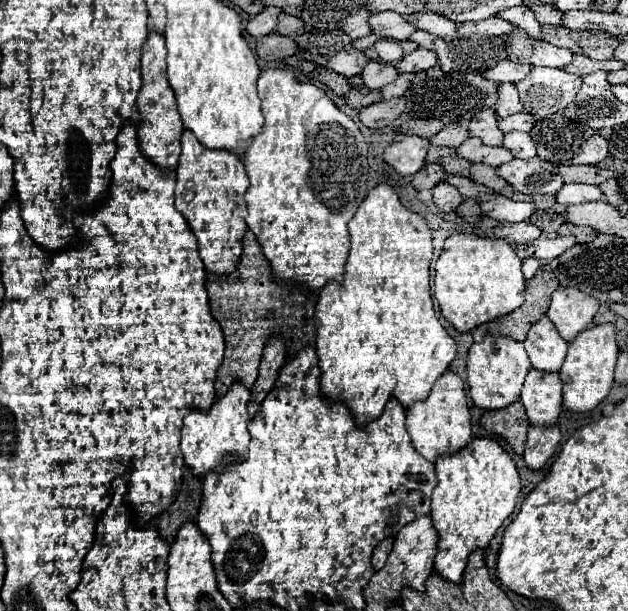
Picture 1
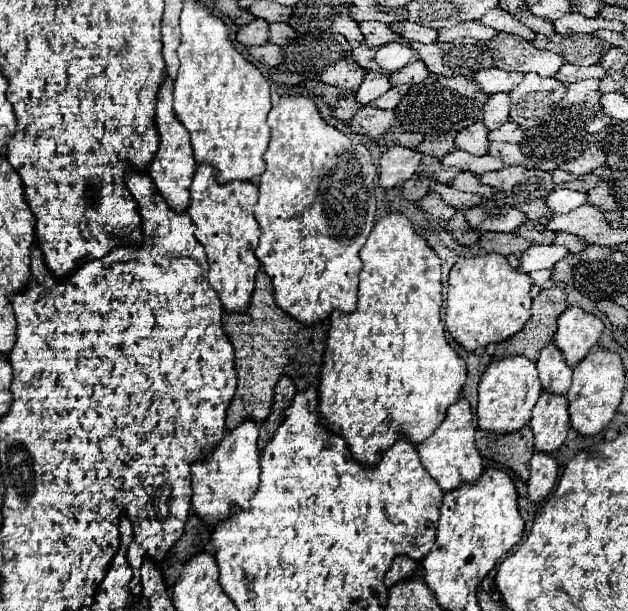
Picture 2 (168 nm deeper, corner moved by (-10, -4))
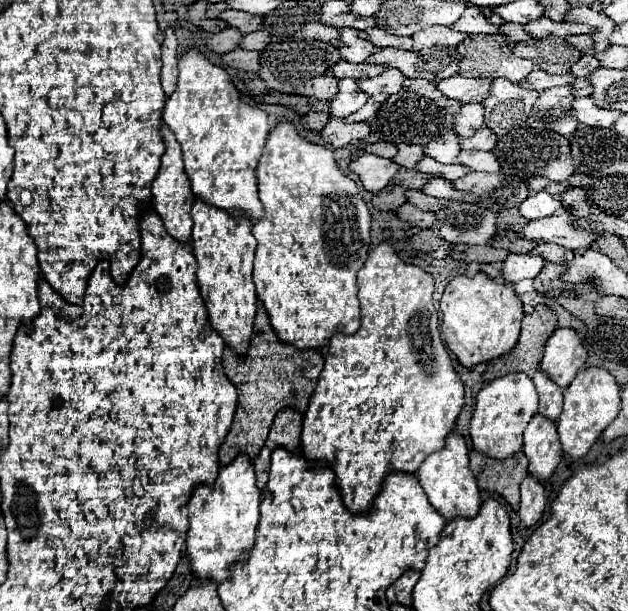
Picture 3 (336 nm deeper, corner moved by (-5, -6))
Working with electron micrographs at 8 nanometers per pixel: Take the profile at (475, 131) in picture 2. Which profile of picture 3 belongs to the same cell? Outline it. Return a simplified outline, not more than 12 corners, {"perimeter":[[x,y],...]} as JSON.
{"perimeter":[[455,131],[425,145],[425,155],[441,163],[455,163],[461,139]]}

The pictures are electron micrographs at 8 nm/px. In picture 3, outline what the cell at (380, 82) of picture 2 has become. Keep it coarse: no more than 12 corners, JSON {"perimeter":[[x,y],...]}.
{"perimeter":[[339,79],[329,105],[333,117],[347,117],[367,103],[357,79]]}

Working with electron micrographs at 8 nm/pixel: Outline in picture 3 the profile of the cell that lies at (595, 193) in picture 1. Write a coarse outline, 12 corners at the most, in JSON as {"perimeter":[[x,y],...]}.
{"perimeter":[[539,191],[519,205],[527,219],[541,219],[561,209],[561,199]]}

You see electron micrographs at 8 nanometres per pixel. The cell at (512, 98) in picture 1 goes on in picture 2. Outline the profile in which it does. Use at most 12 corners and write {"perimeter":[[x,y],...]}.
{"perimeter":[[490,95],[484,105],[484,127],[494,131],[508,121],[510,97]]}

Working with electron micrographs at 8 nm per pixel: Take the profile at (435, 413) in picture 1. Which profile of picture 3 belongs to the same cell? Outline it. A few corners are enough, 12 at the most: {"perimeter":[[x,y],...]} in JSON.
{"perimeter":[[459,431],[417,473],[445,517],[473,517],[481,493]]}

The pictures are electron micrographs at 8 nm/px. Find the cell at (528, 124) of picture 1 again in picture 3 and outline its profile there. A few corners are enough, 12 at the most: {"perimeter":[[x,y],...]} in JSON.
{"perimeter":[[489,127],[463,139],[463,149],[491,151],[497,137]]}

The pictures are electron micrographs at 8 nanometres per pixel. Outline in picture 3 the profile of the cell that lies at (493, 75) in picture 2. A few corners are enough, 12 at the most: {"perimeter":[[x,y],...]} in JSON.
{"perimeter":[[455,75],[439,81],[449,99],[461,103],[487,99],[491,79]]}

